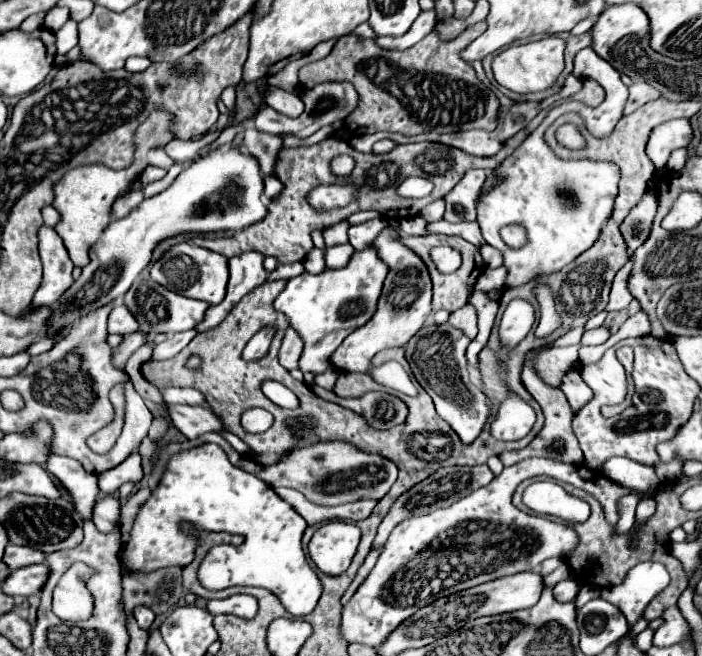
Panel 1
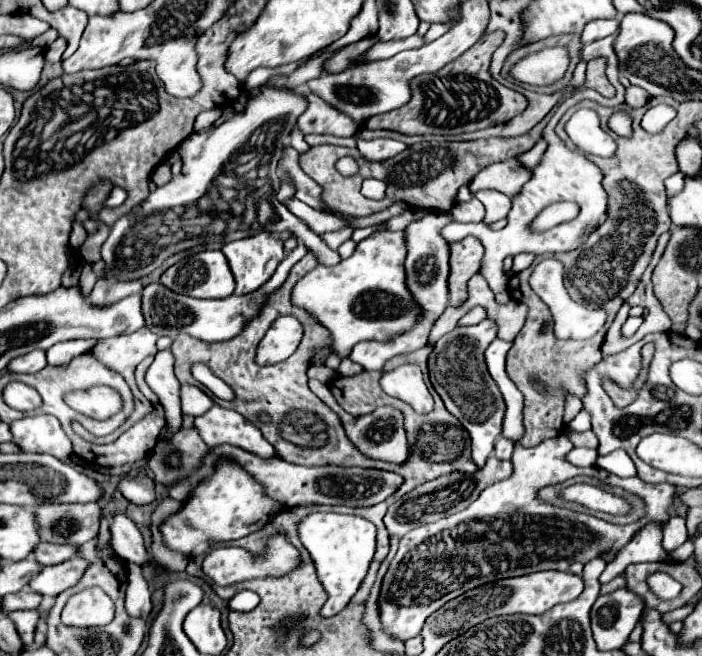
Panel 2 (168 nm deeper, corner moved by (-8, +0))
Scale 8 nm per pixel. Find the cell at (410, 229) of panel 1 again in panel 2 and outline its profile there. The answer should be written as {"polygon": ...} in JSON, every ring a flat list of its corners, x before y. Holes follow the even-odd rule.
{"polygon":[[609,35,609,37,603,37,603,39,597,39,589,45,583,47,583,59,585,61,591,61,595,57,605,57,609,61,607,65,607,77,611,81,611,85,615,87,615,97,607,99,603,95,599,95,597,91,593,89,587,89,587,87,581,87,577,89,571,97,567,97,557,113,553,115,553,119,549,121,549,125,545,127,543,131,543,137,547,139,549,143,549,149,545,151,541,163,533,169,533,177,529,183,525,183,525,187,521,189,521,193,517,197,513,197,513,207,507,215,507,227,503,227,501,231,493,231,489,227,467,227,467,223,449,223,441,233,447,241,463,241,467,235,475,235,481,239,483,247,485,247,485,257,483,257,483,265,481,265,481,273,487,277,487,283,491,285,491,289,505,289,505,273,503,273,503,259,507,255,517,255,517,253,523,253,523,251,529,251,529,253,535,253,535,255,541,255,541,253,565,253,565,251,573,251,579,247,579,243,583,241,583,233,587,227,597,227,599,223,605,221,607,217,607,193,601,185,603,181,603,173,601,169,591,162,584,154,574,149,567,147,566,143,562,141,555,133,555,127,559,123,559,119,563,117,563,113,573,107,575,103,579,103,581,99,593,99,605,107,617,107,625,101,625,87,619,83,619,59,615,55,615,49,613,49,613,43,615,43,615,35],[557,201,575,201,579,203,581,211,579,215,573,219,573,221,567,221,567,223,561,223,557,227,551,227,547,231,533,231,531,229,531,223,533,219,551,203,557,203]]}

